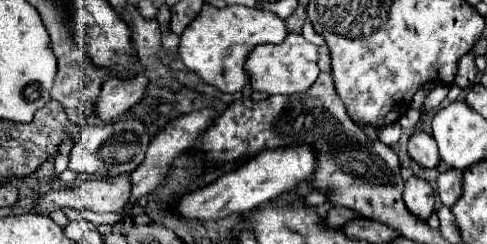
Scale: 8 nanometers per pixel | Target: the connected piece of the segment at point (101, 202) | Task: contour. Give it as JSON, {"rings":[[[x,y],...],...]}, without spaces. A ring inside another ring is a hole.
{"rings":[[[115,176],[105,180],[89,180],[77,188],[57,190],[43,194],[35,210],[39,214],[49,214],[63,206],[73,206],[79,210],[93,212],[123,212],[131,200],[131,178]]]}

